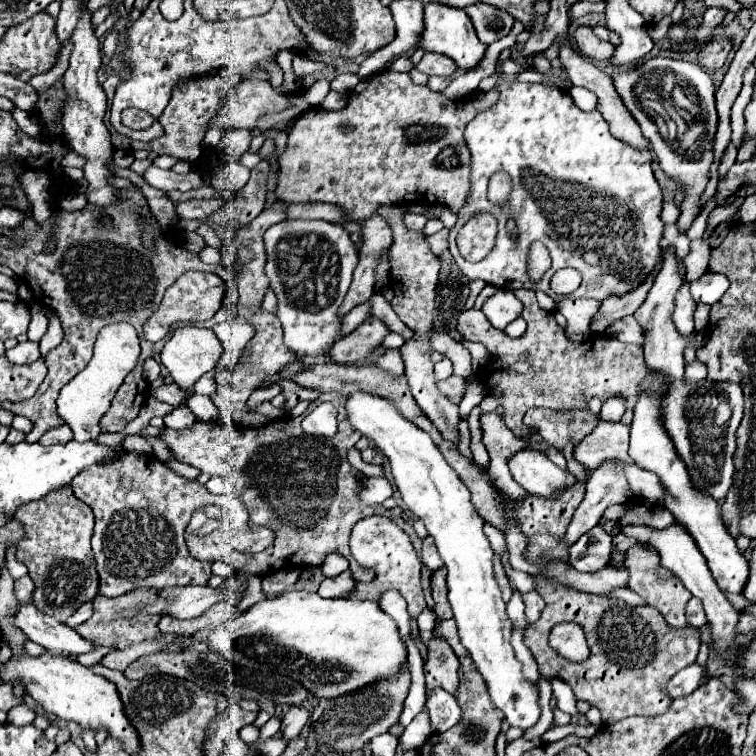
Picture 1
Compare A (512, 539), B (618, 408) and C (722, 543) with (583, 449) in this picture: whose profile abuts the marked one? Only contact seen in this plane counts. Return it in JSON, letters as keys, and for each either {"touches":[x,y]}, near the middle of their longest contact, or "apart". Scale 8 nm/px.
{"A":"apart","B":{"touches":[610,421]},"C":{"touches":[628,446]}}

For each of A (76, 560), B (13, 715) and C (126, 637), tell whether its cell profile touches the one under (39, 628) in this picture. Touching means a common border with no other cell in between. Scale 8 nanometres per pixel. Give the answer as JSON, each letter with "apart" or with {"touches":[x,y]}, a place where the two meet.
{"A":{"touches":[47,614]},"B":"apart","C":{"touches":[85,638]}}

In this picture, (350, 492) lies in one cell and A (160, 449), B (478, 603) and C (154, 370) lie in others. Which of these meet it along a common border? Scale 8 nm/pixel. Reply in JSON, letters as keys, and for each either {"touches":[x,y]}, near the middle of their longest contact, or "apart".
{"A":{"touches":[165,444]},"B":{"touches":[349,421]},"C":"apart"}

